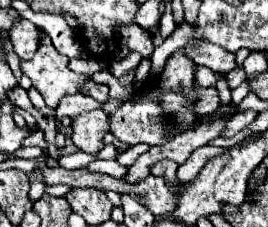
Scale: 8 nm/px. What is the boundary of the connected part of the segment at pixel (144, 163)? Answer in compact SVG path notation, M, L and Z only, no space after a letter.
M160 145L150 147L150 151L144 153L144 155L140 155L138 161L128 169L126 181L130 181L130 183L138 183L138 181L146 179L146 177L150 175L150 165L154 165L154 163L160 161L160 159L162 159L162 157L160 157Z

